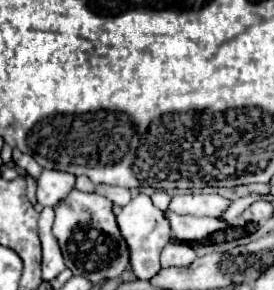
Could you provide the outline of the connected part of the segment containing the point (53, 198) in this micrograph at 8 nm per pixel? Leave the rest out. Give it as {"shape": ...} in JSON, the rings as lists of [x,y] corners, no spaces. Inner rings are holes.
{"shape":[[[44,169],[38,177],[38,191],[36,191],[38,203],[54,207],[62,197],[70,193],[70,189],[74,189],[74,181],[76,177],[72,173]]]}

